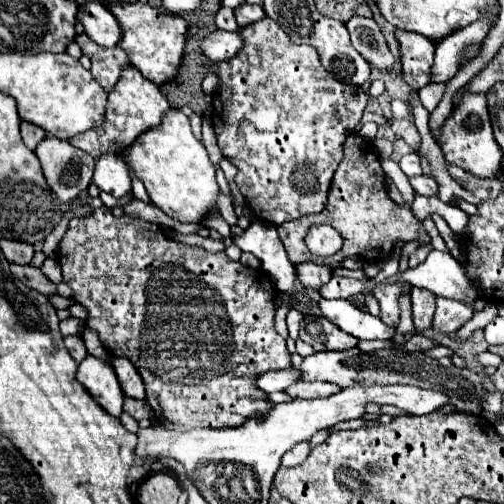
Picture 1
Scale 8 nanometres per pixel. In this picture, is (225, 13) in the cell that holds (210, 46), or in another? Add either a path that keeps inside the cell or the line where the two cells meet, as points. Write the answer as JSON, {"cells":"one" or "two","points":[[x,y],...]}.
{"cells":"two","points":[[216,30],[228,32],[239,30]]}

